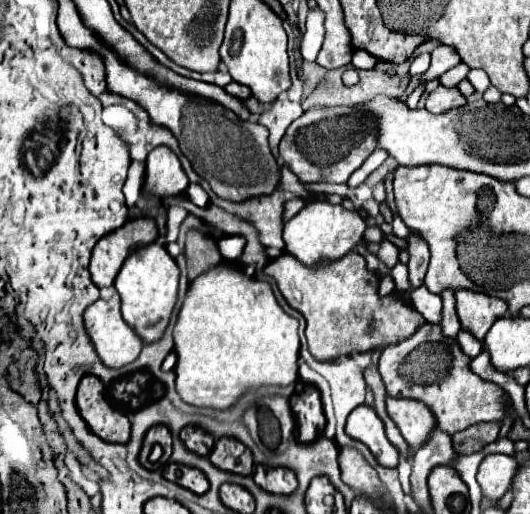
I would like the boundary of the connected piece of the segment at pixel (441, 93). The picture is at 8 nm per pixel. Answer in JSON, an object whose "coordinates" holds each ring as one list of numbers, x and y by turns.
{"coordinates":[[438,87,436,91,432,91,428,97,426,97,426,109,430,113,444,113,444,111,450,111,450,109,458,109,466,103,466,99,462,97,462,93,456,89,456,87]]}

